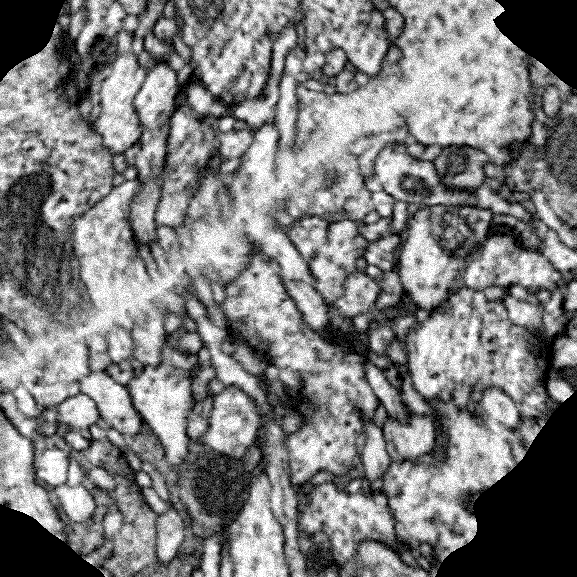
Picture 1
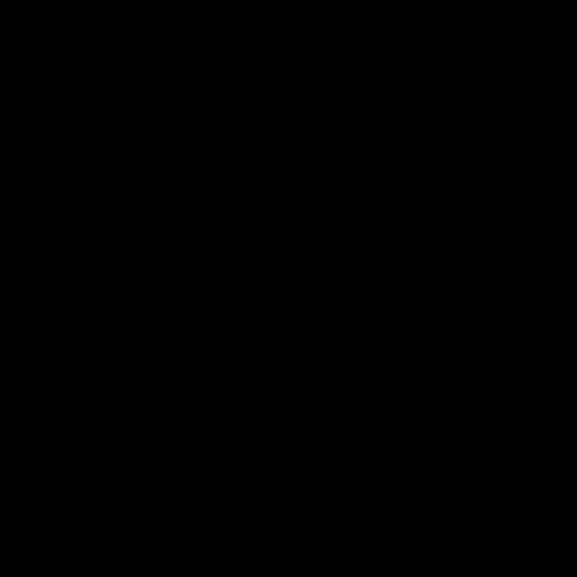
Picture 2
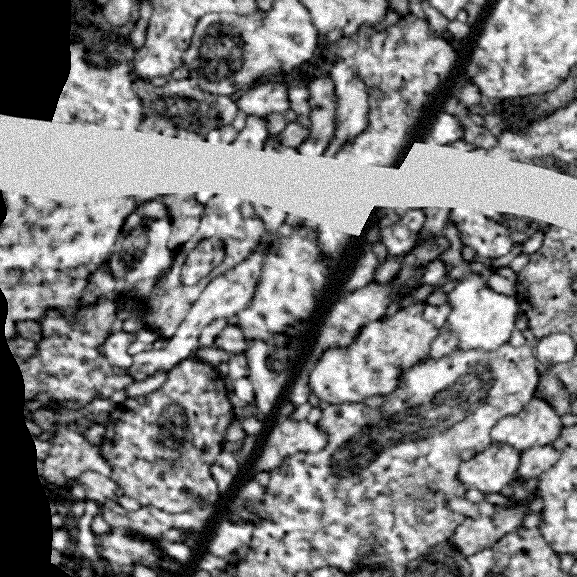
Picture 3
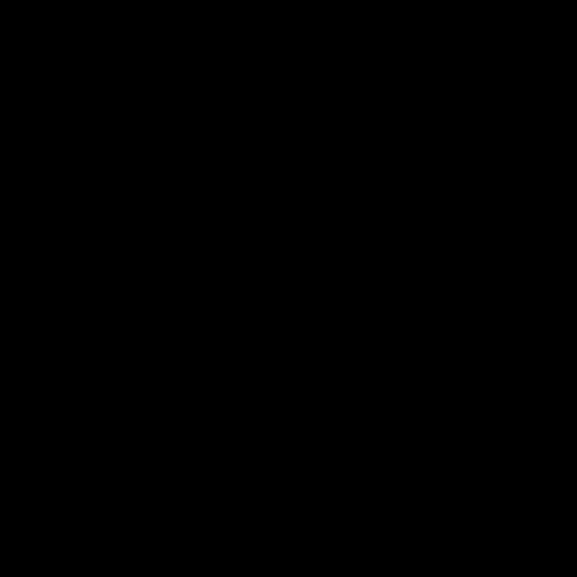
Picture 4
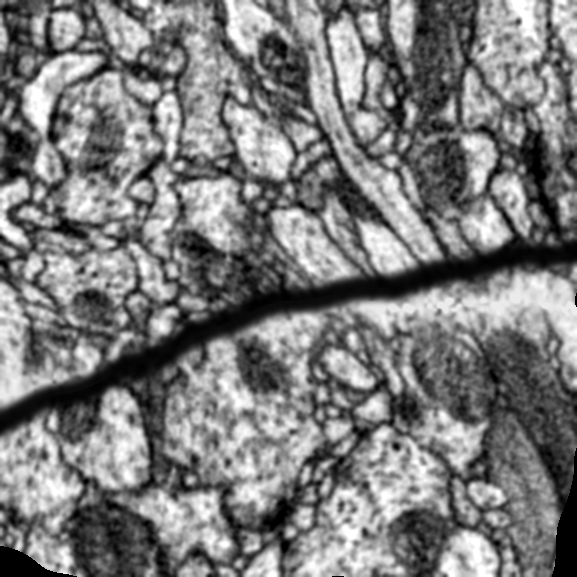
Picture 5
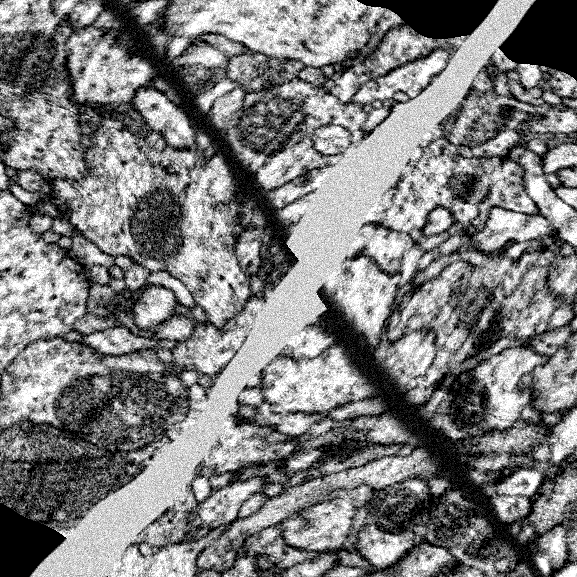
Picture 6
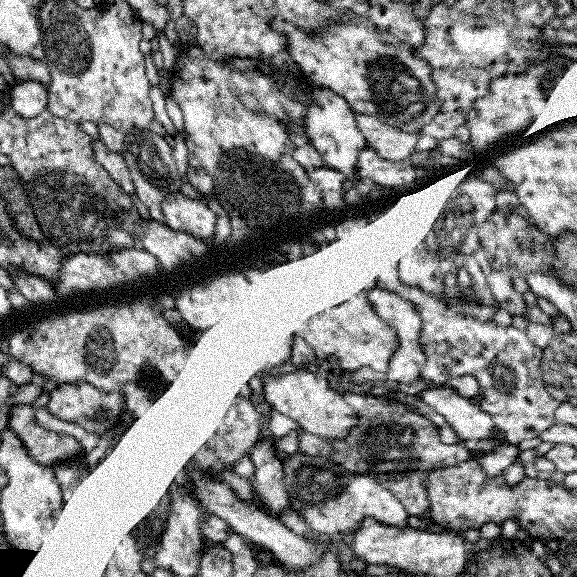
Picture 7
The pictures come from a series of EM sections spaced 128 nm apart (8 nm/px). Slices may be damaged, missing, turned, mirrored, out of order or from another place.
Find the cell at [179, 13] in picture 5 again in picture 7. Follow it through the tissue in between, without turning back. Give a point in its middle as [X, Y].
[403, 468]

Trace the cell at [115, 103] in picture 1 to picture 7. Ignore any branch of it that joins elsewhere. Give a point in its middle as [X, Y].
[319, 409]

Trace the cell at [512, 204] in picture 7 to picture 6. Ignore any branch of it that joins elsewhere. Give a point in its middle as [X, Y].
[313, 74]

